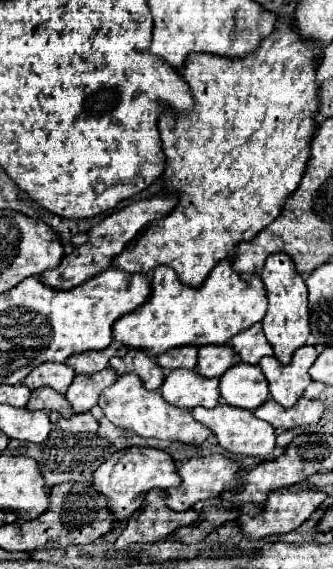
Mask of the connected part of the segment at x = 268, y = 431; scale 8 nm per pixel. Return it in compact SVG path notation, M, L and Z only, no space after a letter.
M216 405L214 409L206 409L206 407L196 407L192 409L192 417L206 425L218 439L220 447L224 447L230 453L236 455L270 455L274 451L274 441L276 441L276 433L274 427L268 425L262 419L256 419L252 411L240 409L240 407L232 407L232 405Z

